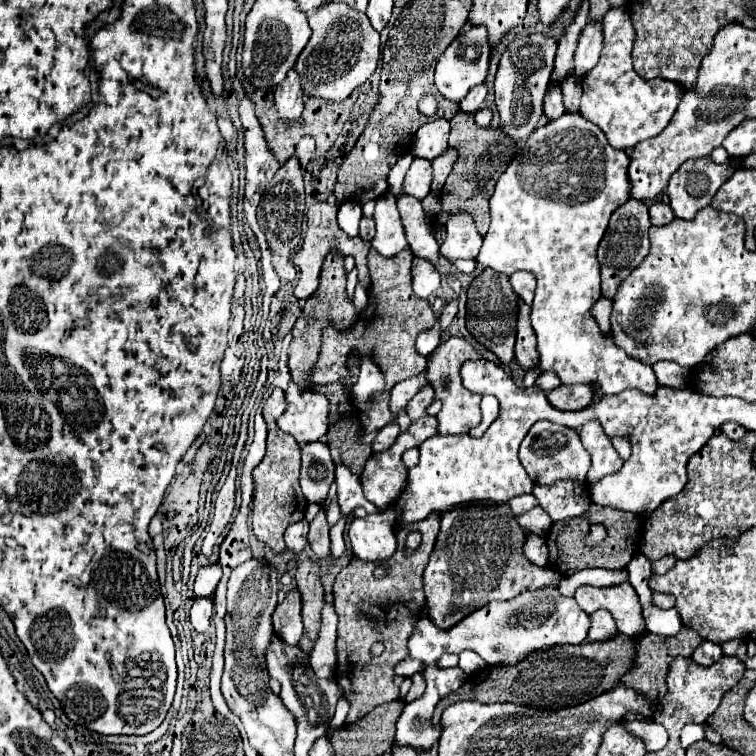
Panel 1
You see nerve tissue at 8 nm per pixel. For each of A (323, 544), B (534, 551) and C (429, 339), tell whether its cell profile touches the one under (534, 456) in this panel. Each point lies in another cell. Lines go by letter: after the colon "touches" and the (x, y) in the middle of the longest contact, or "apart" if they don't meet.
A: apart
B: apart
C: apart

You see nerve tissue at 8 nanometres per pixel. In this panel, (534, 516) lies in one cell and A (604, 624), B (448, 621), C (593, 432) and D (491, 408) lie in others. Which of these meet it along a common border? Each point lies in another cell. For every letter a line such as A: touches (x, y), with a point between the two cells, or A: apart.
A: apart
B: touches (520, 525)
C: apart
D: apart

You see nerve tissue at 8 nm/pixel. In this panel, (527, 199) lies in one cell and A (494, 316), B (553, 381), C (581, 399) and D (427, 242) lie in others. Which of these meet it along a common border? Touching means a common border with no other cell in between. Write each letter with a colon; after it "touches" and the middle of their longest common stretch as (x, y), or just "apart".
A: touches (498, 271)
B: touches (548, 371)
C: touches (577, 383)
D: apart

